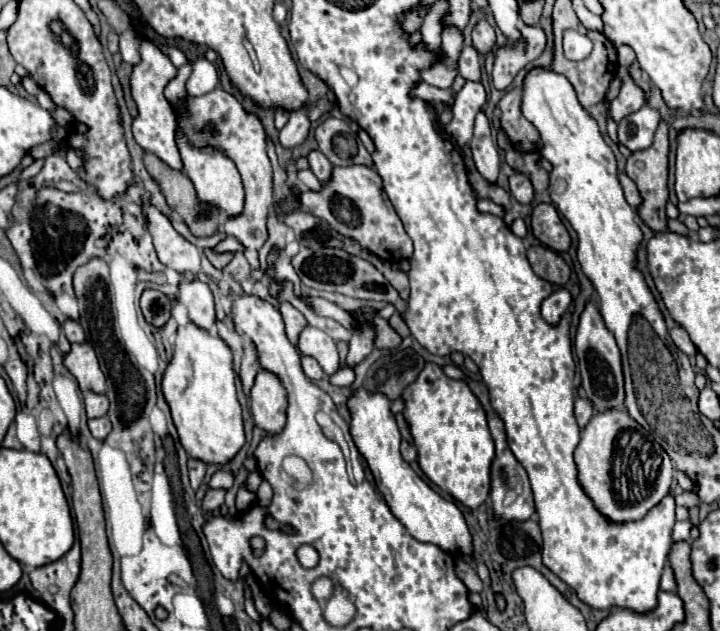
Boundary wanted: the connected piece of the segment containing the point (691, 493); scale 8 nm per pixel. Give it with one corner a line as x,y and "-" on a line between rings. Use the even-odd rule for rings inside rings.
694,484
692,490
686,490
686,492
682,492
680,496
676,496
676,504
686,506
686,508
698,506
698,504
700,504
700,498
698,498
698,486

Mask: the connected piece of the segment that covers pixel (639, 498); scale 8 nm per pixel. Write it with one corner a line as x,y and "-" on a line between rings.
628,412
596,414
582,430
580,444
574,452
578,482
596,510
610,522
642,520
656,506
672,484
674,464
664,448
628,416

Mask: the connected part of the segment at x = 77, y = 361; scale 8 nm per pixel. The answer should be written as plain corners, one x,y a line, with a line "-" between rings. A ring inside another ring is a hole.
72,344
72,350
64,356
64,366
78,380
82,392
102,394
106,390
106,376
102,374
90,344

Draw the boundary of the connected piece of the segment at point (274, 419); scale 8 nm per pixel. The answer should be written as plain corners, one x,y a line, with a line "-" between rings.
260,370
250,392
250,410
258,428
276,436
286,424
286,390
276,374

